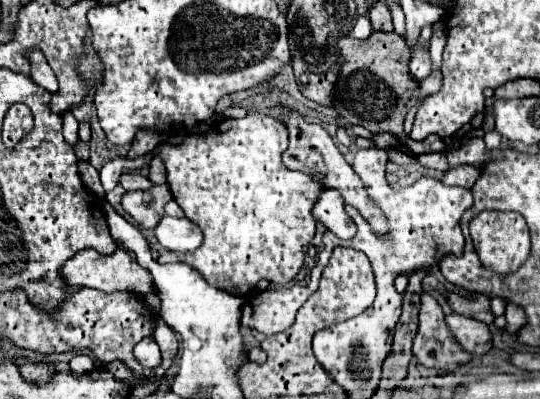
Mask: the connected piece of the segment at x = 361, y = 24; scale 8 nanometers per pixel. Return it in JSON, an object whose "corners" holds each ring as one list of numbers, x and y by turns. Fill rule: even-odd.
{"corners":[[361,16,355,22,355,26,353,26,353,30,349,32,348,36,359,40,367,40,371,36,371,32,373,32,373,26,371,26,369,18]]}

